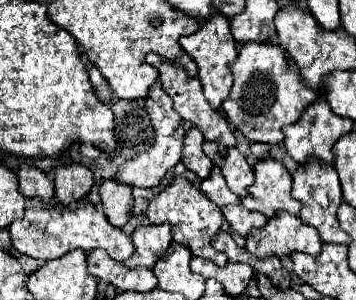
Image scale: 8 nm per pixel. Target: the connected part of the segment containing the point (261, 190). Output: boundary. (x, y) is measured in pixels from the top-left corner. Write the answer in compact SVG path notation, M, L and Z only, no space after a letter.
M261 160L255 166L255 182L249 194L257 200L259 212L267 218L273 218L283 210L297 216L303 206L291 196L291 176L287 168L275 160Z

